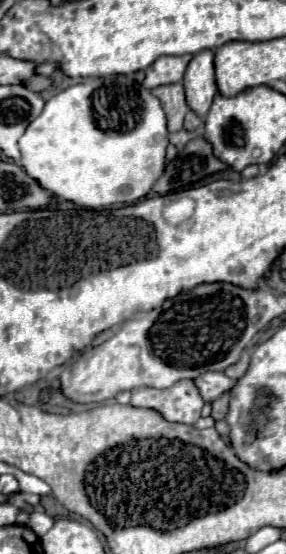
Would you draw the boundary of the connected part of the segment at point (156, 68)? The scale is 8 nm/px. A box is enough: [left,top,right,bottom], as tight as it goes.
[144,55,192,89]

